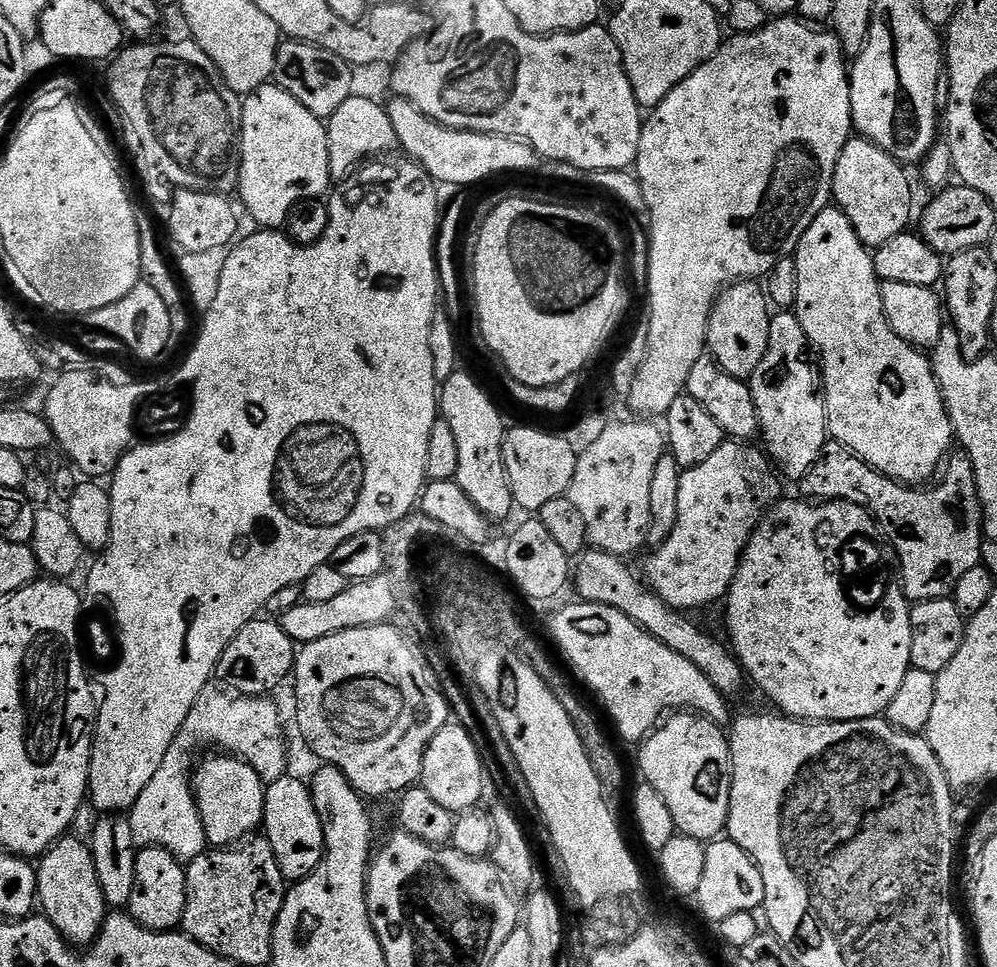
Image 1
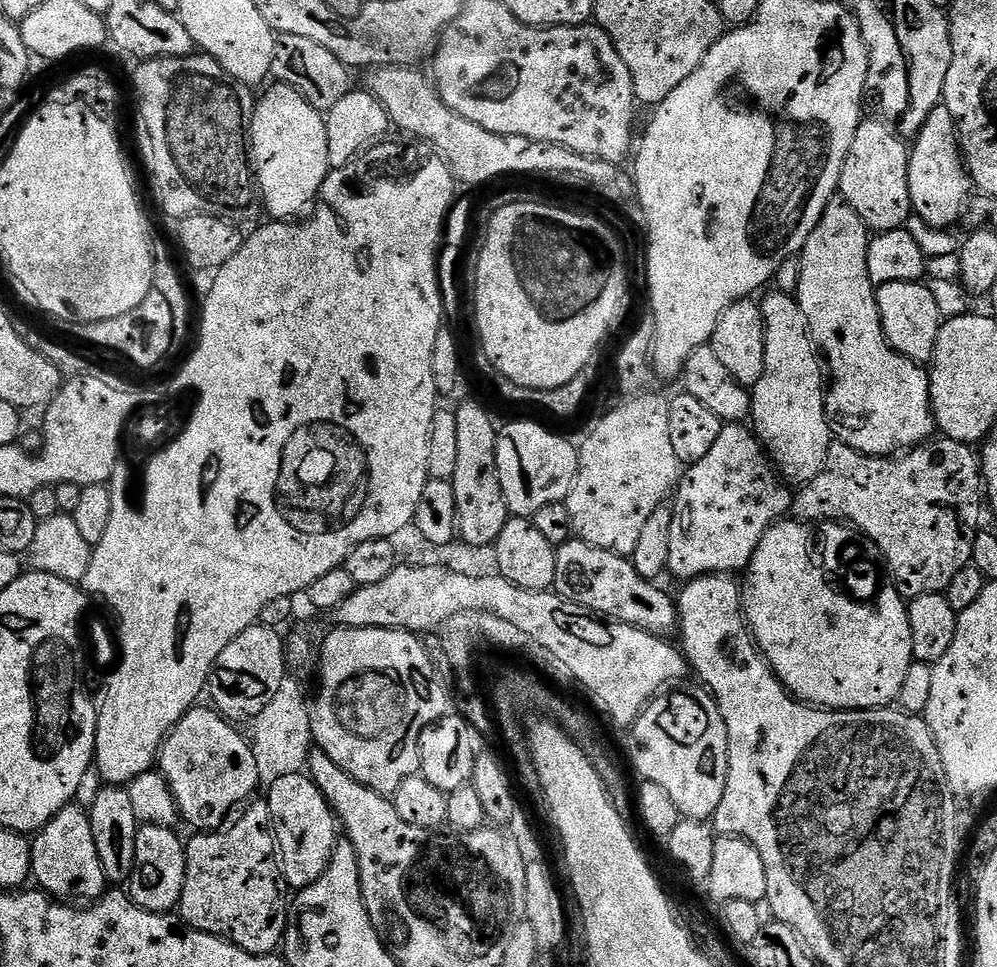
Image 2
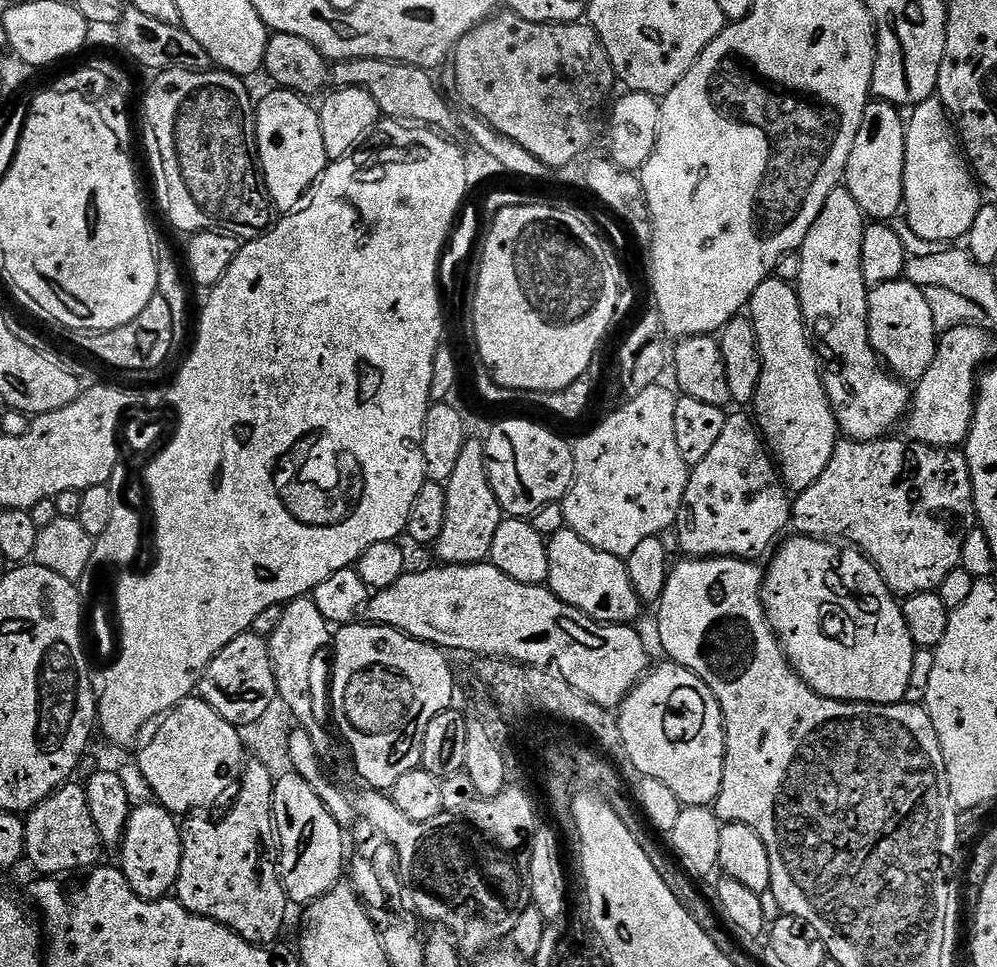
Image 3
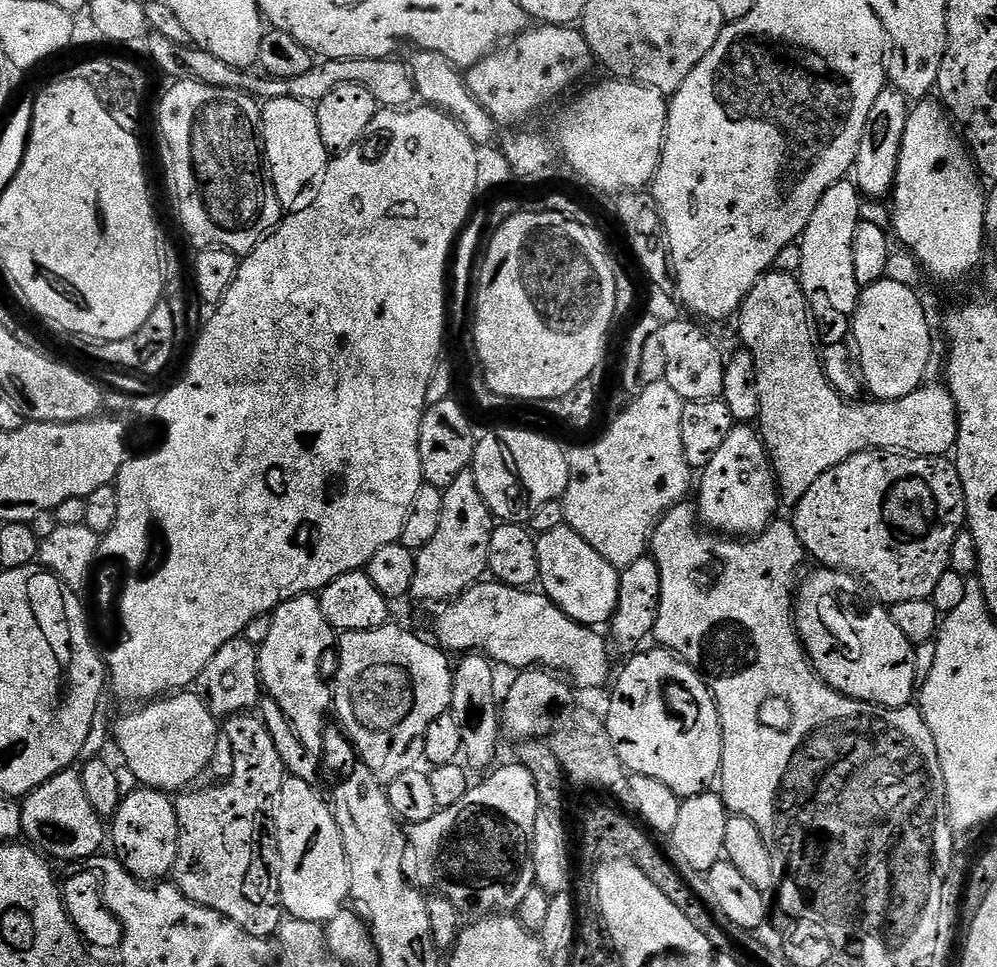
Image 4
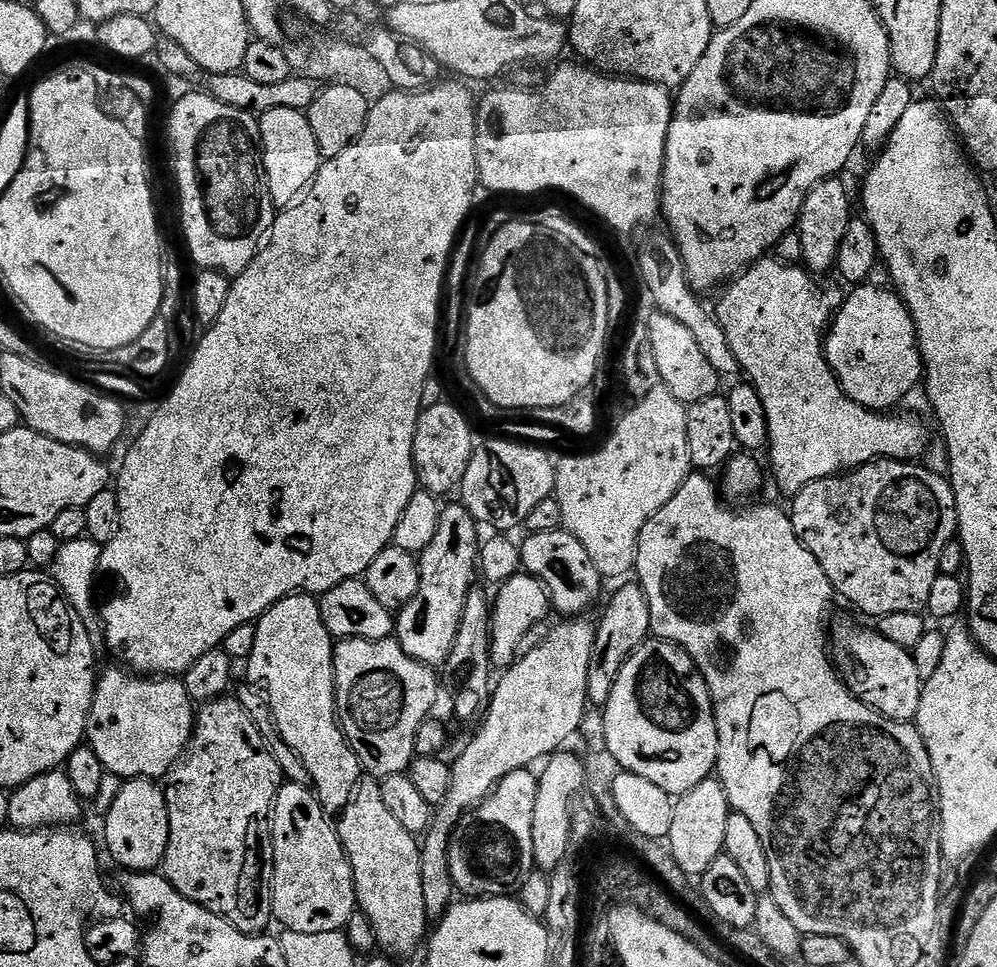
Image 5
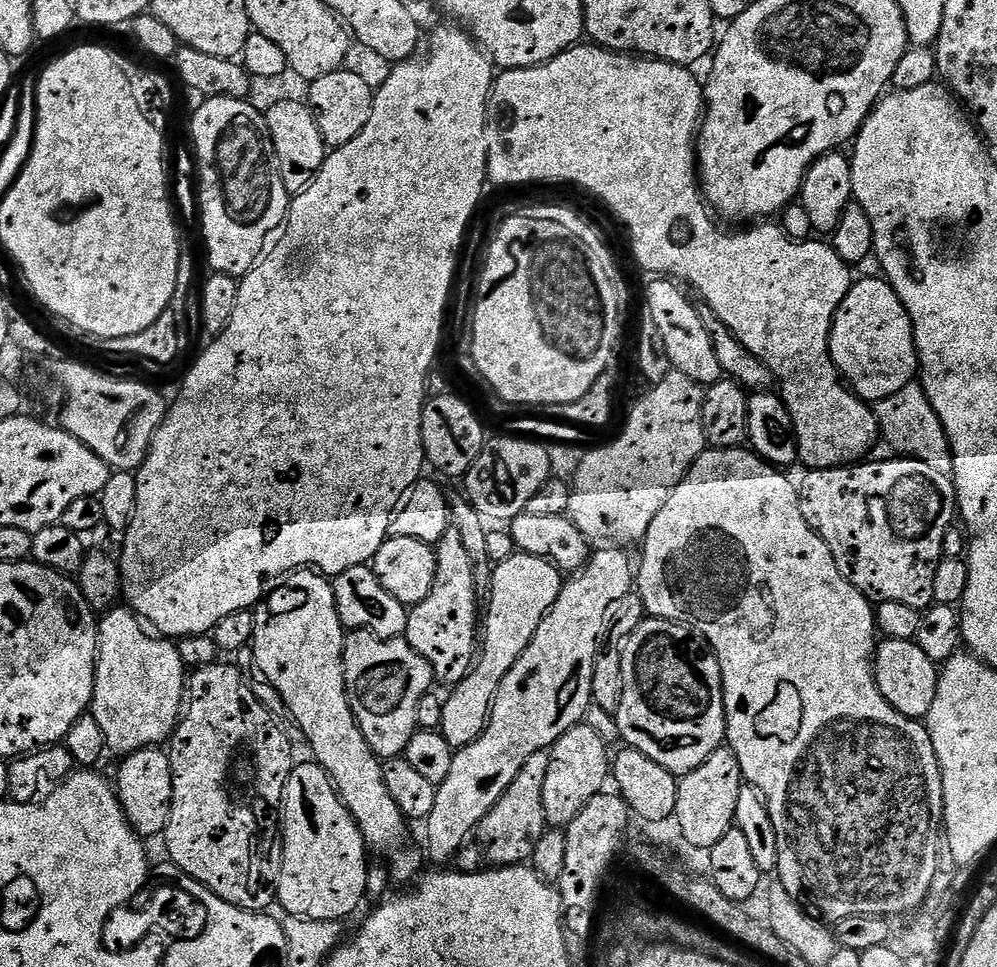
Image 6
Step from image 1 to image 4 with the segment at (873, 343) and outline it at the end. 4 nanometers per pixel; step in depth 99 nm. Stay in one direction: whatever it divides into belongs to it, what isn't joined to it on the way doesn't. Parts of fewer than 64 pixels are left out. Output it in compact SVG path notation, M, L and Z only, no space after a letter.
M845 178L830 186L830 190L822 194L822 202L818 202L804 235L798 241L802 250L802 266L798 273L800 288L804 291L808 311L814 314L818 328L820 323L819 339L832 344L822 352L824 373L837 392L845 398L855 397L855 392L862 388L857 361L849 345L840 344L846 340L850 328L849 317L855 312L862 291L860 283L854 278L854 234L862 219L860 200L862 201L862 193L851 179Z

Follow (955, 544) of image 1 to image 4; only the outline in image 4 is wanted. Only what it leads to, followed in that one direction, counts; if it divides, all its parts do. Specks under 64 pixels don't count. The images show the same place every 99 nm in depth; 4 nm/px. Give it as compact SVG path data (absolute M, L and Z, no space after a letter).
M869 450L858 452L846 458L838 466L831 468L826 474L822 474L806 490L806 494L794 505L793 516L790 516L790 523L796 527L798 538L804 545L804 551L809 557L812 556L821 565L830 568L839 568L845 572L853 573L860 577L869 588L873 596L885 606L891 606L898 602L912 602L914 600L927 600L934 594L934 586L938 586L938 578L950 570L952 563L952 547L954 538L965 527L968 507L964 504L964 487L960 481L960 475L955 463L948 460L944 454L933 454L930 456L918 456L905 454L899 450Z

